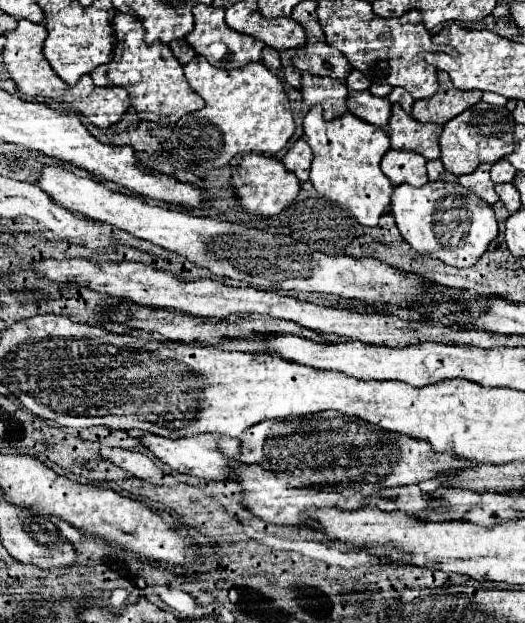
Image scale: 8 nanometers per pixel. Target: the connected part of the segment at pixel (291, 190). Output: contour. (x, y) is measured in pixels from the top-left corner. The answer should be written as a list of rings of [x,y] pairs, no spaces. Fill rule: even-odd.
[[[248,153],[248,155],[242,157],[238,169],[232,173],[230,183],[236,189],[240,205],[248,213],[258,215],[258,217],[278,215],[300,193],[300,181],[296,179],[296,175],[292,175],[290,171],[286,171],[286,167],[282,165],[282,161],[272,159],[272,157],[264,157],[264,155],[258,155],[258,153]]]

